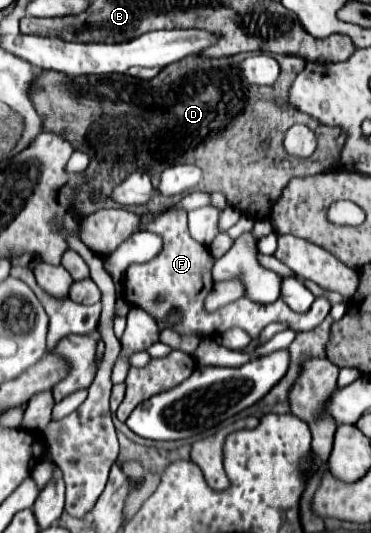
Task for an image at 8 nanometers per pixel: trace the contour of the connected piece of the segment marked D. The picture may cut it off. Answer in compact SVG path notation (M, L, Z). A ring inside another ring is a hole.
M190 56L186 60L180 60L180 62L174 62L174 64L168 64L166 68L160 70L160 74L152 80L140 80L140 78L132 78L128 74L106 74L106 76L78 76L78 78L72 78L72 76L62 76L62 72L50 72L50 70L40 70L38 72L38 80L34 80L34 88L30 88L30 98L32 98L32 104L36 108L36 112L42 116L42 130L46 132L54 132L62 138L66 138L76 150L80 152L86 152L90 156L90 164L88 168L84 170L84 184L78 188L76 196L74 196L74 208L78 208L78 212L82 212L82 216L88 216L100 208L118 208L120 204L112 202L110 200L110 192L114 186L118 186L130 172L146 172L150 174L152 178L152 184L154 188L158 188L158 182L160 182L160 174L162 170L166 170L168 166L174 166L174 164L194 164L202 170L202 180L200 184L196 186L198 190L202 192L222 192L226 196L226 200L230 200L230 206L234 206L238 212L242 212L244 216L250 216L254 220L262 220L270 214L270 208L278 202L278 196L282 194L282 188L286 188L286 184L294 178L294 176L312 176L312 174L318 174L318 172L326 172L330 170L330 164L334 164L334 160L338 160L338 152L342 150L342 140L346 140L346 132L342 132L342 128L324 128L322 124L316 124L316 120L310 120L310 116L302 116L302 112L298 112L296 108L290 108L290 104L286 104L286 90L290 90L290 84L294 82L294 78L300 74L300 70L304 68L304 60L298 58L298 56L274 56L280 64L280 78L278 78L278 84L272 84L270 88L248 88L246 82L242 78L238 78L238 56L230 56L230 58L206 58L206 56ZM292 124L306 124L308 128L312 128L318 136L318 148L316 152L310 156L310 158L296 158L296 156L290 156L286 150L284 150L284 134L286 130L292 126ZM86 184L90 184L94 190L98 190L100 194L104 194L104 200L102 202L88 202L86 204L86 196L88 196L88 188Z

